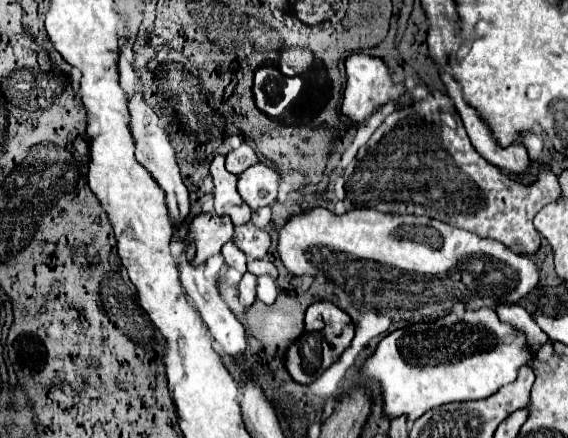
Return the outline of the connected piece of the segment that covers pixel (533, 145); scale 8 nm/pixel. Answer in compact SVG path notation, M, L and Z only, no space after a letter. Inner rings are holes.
M529 133L529 135L521 135L521 139L523 139L523 145L527 145L527 151L529 151L531 159L535 161L535 159L541 155L541 149L543 149L541 137L539 137L539 135L533 135L533 133Z

